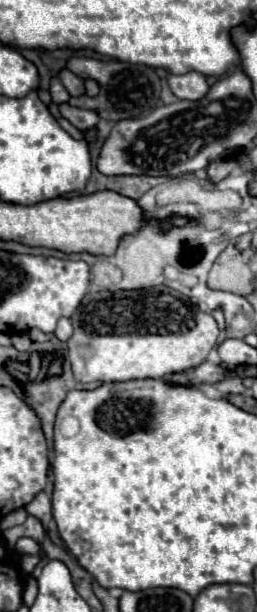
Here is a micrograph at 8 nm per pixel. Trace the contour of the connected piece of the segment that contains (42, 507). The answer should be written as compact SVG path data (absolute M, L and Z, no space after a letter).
M40 491L24 509L26 509L30 515L38 517L38 519L44 523L44 528L46 530L54 522L50 495L48 495L46 491Z

